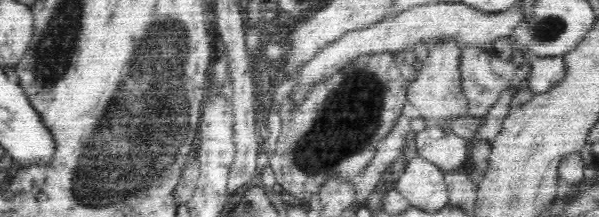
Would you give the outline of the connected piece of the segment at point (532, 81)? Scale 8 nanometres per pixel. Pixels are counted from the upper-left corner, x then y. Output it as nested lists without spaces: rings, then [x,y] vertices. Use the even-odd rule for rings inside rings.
[[[563,56],[534,57],[533,69],[527,77],[524,87],[529,88],[533,95],[545,94],[565,77],[565,60]]]

